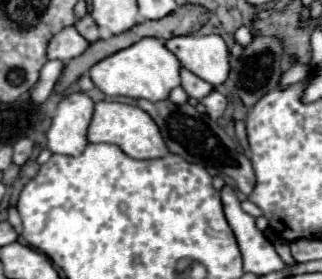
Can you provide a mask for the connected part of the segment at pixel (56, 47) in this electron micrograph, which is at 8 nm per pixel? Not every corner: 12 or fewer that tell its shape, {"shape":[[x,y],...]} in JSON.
{"shape":[[74,26],[58,32],[50,46],[50,60],[80,56],[90,42]]}

